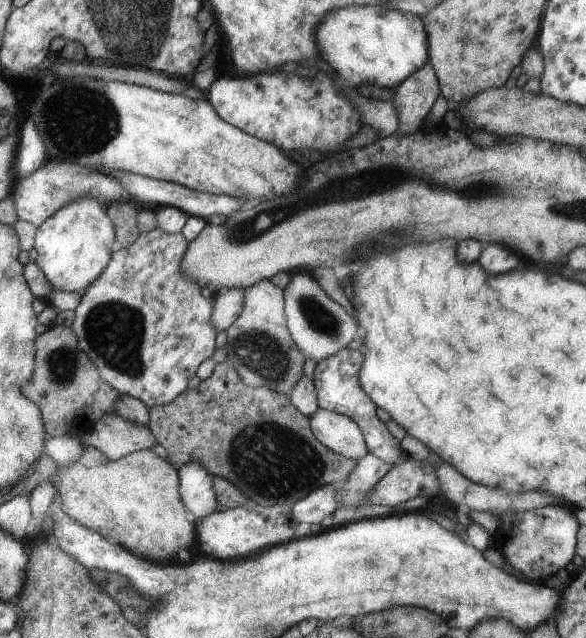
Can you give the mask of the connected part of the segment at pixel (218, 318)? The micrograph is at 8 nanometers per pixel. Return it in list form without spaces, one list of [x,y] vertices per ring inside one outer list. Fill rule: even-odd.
[[[221,290],[215,293],[213,301],[215,302],[214,312],[212,313],[212,326],[216,330],[226,330],[232,326],[232,323],[238,318],[244,304],[244,294],[246,290]]]

